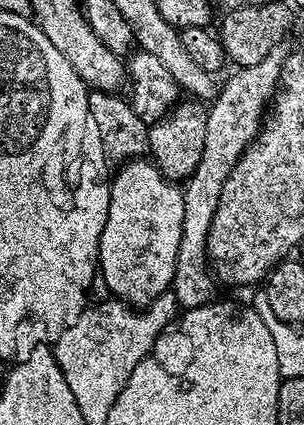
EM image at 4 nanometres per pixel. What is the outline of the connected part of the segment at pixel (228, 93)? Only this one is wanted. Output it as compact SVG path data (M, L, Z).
M285 44L277 45L268 53L267 58L260 59L260 63L256 63L247 69L239 68L234 71L238 73L232 74L227 79L226 86L223 89L221 86L217 97L213 100L214 106L212 104L209 106L206 114L206 130L204 131L204 155L200 157L196 171L188 178L182 189L184 227L180 231L180 251L176 255L176 271L174 272L172 292L183 310L208 305L215 300L214 285L216 286L216 281L212 276L212 270L206 256L208 231L212 227L212 219L216 215L218 200L224 191L224 183L228 179L228 175L232 175L236 163L246 153L246 148L252 144L254 138L257 137L259 129L262 128L262 122L271 108L274 94L278 92L278 82L282 80L282 64L286 61L287 52L288 49Z

